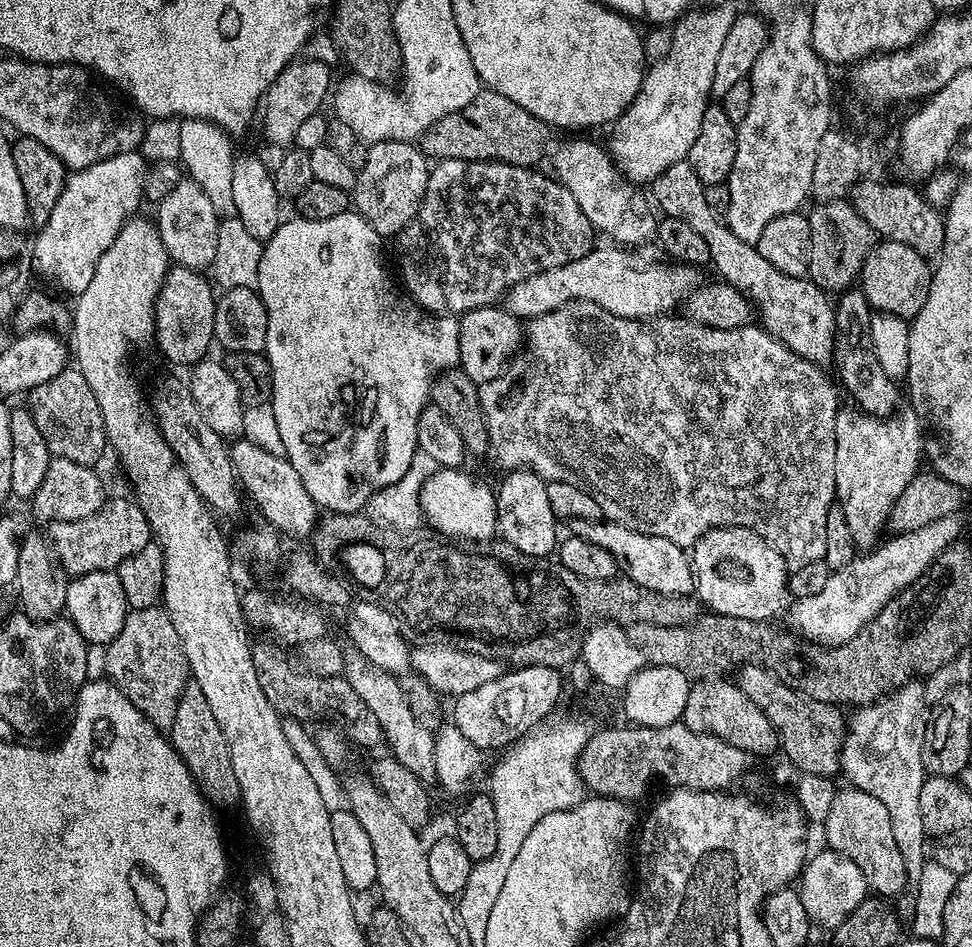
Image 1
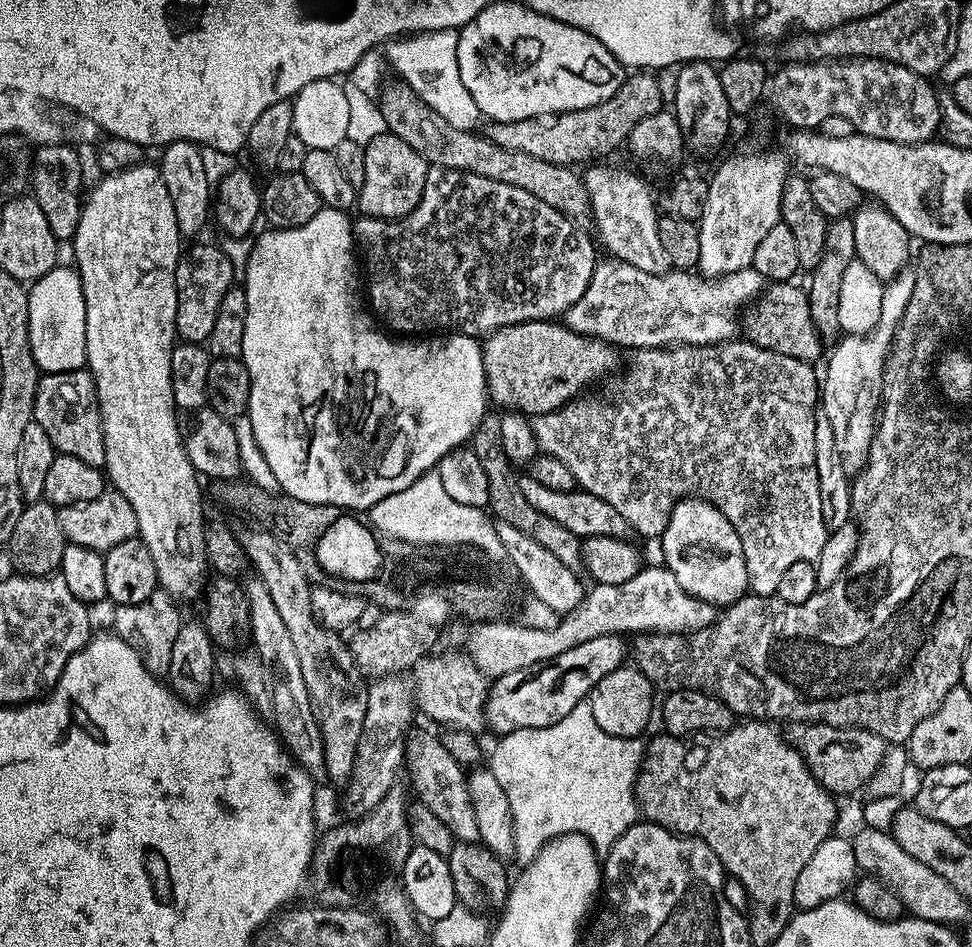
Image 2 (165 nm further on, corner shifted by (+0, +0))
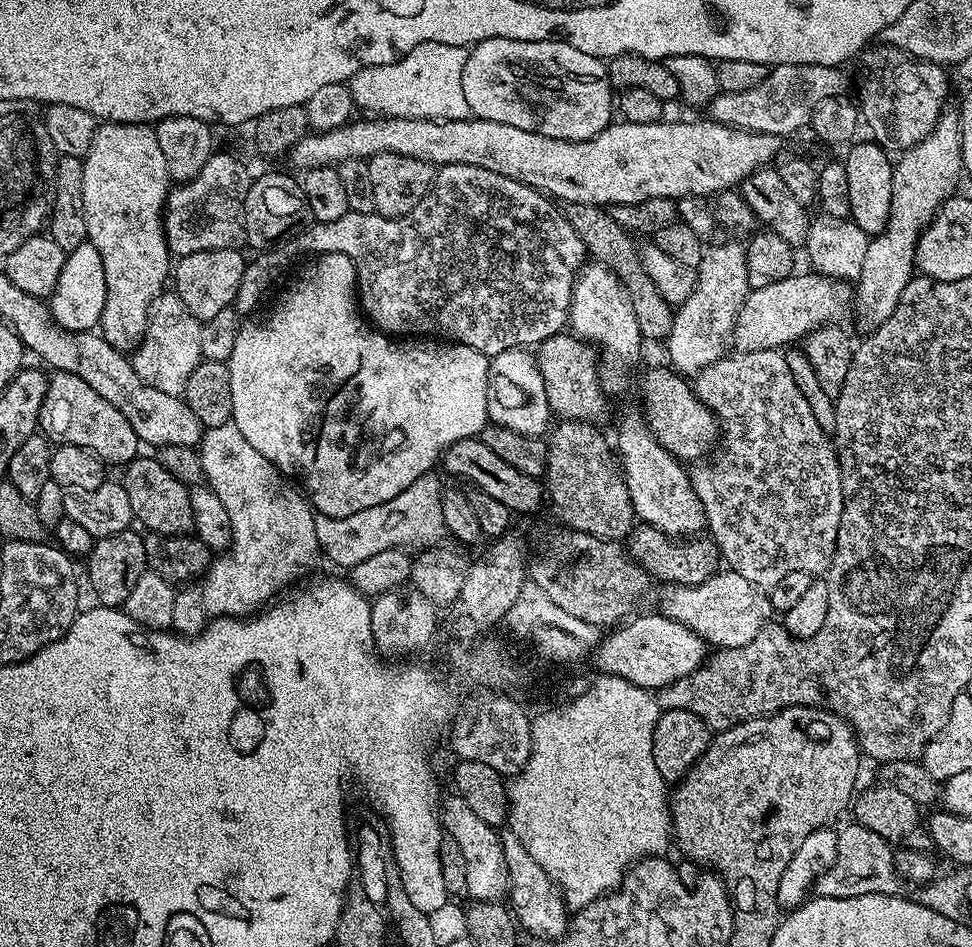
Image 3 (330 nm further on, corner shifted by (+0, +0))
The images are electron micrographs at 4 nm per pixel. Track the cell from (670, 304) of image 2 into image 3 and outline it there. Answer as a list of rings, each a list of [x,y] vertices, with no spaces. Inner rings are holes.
[[[811,270],[805,272],[805,276],[793,274],[778,282],[753,287],[749,291],[736,319],[736,329],[732,331],[732,344],[737,353],[771,348],[780,350],[795,345],[814,329],[842,321],[848,308],[850,312],[854,304],[854,292],[847,283],[831,280]]]

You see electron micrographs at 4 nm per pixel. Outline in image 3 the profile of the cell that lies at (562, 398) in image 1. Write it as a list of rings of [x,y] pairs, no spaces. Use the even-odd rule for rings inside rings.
[[[774,348],[728,354],[694,377],[696,397],[716,415],[721,425],[736,428],[736,437],[721,439],[711,459],[691,469],[692,485],[704,507],[707,527],[712,527],[710,536],[720,548],[723,563],[742,574],[746,582],[754,582],[754,586],[765,590],[778,586],[778,581],[794,570],[813,574],[829,571],[844,505],[840,463],[836,461],[833,441],[818,426],[786,366],[784,355]]]

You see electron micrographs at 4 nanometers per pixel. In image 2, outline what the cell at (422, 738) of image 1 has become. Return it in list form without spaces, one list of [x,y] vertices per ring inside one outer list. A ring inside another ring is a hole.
[[[413,731],[406,745],[406,770],[412,774],[412,784],[416,787],[414,796],[446,825],[446,830],[458,842],[479,841],[478,818],[474,806],[470,803],[470,790],[466,768],[454,760],[453,755],[442,746],[440,736],[431,736],[428,732]]]

